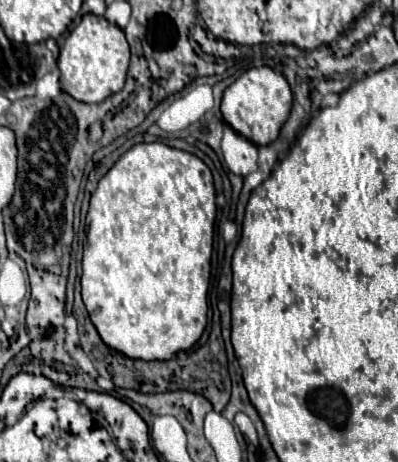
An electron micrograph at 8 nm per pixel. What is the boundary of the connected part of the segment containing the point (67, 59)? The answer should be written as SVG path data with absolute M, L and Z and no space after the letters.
M83 15L83 21L69 33L58 56L61 89L77 101L101 103L109 95L123 89L129 57L129 43L119 27L107 23L105 17Z

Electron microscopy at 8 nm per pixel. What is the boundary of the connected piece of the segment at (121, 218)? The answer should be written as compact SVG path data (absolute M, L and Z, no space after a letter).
M139 143L131 147L125 155L119 157L119 161L109 169L109 173L99 181L99 187L91 197L91 207L87 213L89 231L87 231L87 245L83 249L81 295L93 325L97 327L101 339L109 347L133 359L165 361L165 359L171 359L177 351L189 349L197 343L197 339L201 337L207 325L207 289L209 289L209 279L211 279L215 215L217 215L217 205L215 205L215 185L213 185L211 169L197 155L173 149L163 143Z

